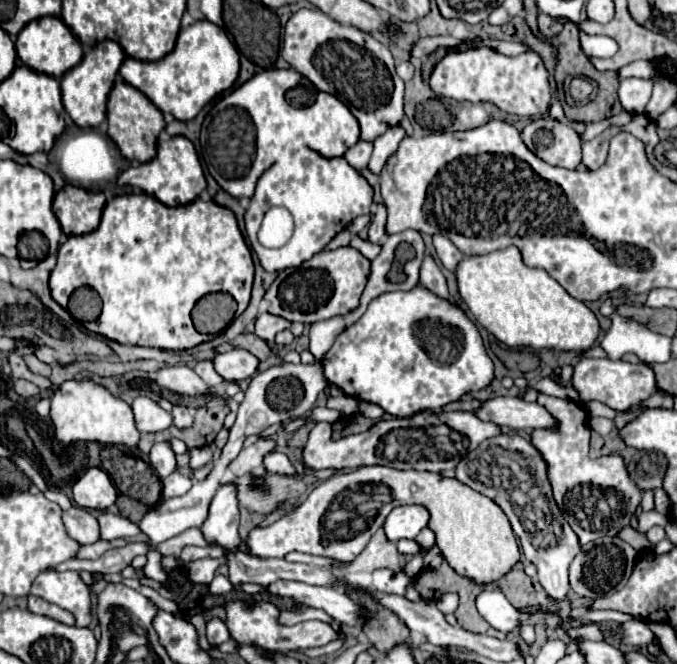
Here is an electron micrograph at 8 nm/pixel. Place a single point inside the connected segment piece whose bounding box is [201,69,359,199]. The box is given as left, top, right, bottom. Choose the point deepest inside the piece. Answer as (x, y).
(288, 114)

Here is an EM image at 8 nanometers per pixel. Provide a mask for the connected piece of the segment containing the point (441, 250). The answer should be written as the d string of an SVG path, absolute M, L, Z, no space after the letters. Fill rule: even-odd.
M433 235L433 245L437 249L437 255L441 259L441 263L449 269L449 271L455 271L459 261L463 259L463 253L443 235Z

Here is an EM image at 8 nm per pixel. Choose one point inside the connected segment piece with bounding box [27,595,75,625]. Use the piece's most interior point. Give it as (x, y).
(35, 604)

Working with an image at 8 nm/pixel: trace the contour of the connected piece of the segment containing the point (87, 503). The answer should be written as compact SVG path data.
M89 469L73 485L73 501L85 509L107 509L115 503L117 489L103 469Z

